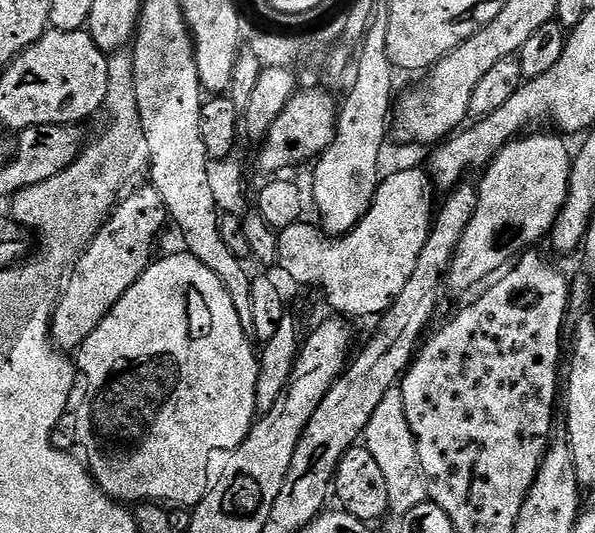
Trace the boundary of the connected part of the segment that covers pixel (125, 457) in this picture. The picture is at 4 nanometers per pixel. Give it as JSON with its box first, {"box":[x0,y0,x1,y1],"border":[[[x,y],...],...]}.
{"box":[75,250,259,506],"border":[[[178,250],[174,256],[165,256],[162,260],[161,257],[154,259],[148,270],[131,286],[131,290],[127,290],[127,294],[123,294],[123,298],[115,302],[115,306],[105,315],[103,322],[99,322],[99,326],[95,326],[91,334],[87,334],[87,338],[75,353],[75,367],[83,381],[83,388],[85,384],[81,405],[77,408],[77,440],[85,451],[83,460],[94,482],[109,497],[126,506],[136,506],[146,502],[164,502],[169,506],[196,506],[211,487],[209,459],[216,452],[228,454],[239,447],[255,423],[257,416],[255,390],[259,356],[255,348],[253,352],[252,343],[254,344],[254,341],[250,333],[245,332],[243,322],[239,322],[239,310],[235,310],[235,302],[231,302],[231,294],[227,294],[223,282],[219,282],[219,278],[215,278],[215,274],[211,274],[211,270],[207,270],[207,266],[199,262],[199,258],[190,256],[184,250]]]}

